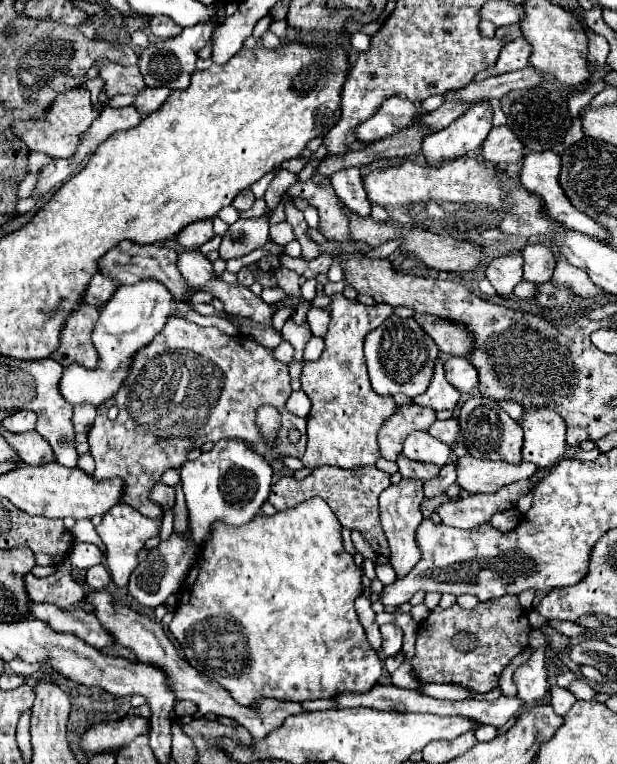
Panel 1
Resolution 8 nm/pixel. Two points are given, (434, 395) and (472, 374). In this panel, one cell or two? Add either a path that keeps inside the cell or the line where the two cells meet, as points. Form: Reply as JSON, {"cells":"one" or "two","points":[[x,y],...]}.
{"cells":"two","points":[[446,357],[444,363],[446,379],[451,383],[451,386],[455,387],[455,390],[461,391],[461,393]]}

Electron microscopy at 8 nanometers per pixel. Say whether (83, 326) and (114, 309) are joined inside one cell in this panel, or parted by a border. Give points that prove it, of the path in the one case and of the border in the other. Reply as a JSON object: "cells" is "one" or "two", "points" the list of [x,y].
{"cells":"two","points":[[98,363],[99,355],[97,350],[95,350],[94,342],[91,342],[91,336],[94,332],[96,321],[98,321],[100,316],[101,308]]}

